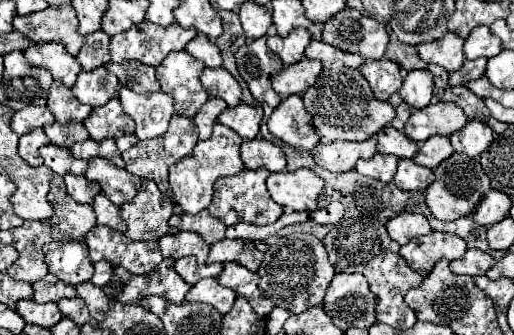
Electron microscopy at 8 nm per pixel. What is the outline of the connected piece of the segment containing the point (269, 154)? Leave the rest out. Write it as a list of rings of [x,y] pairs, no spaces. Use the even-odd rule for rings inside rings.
[[[265,139],[245,141],[241,145],[241,159],[247,169],[265,167],[267,171],[285,171],[285,153]]]

